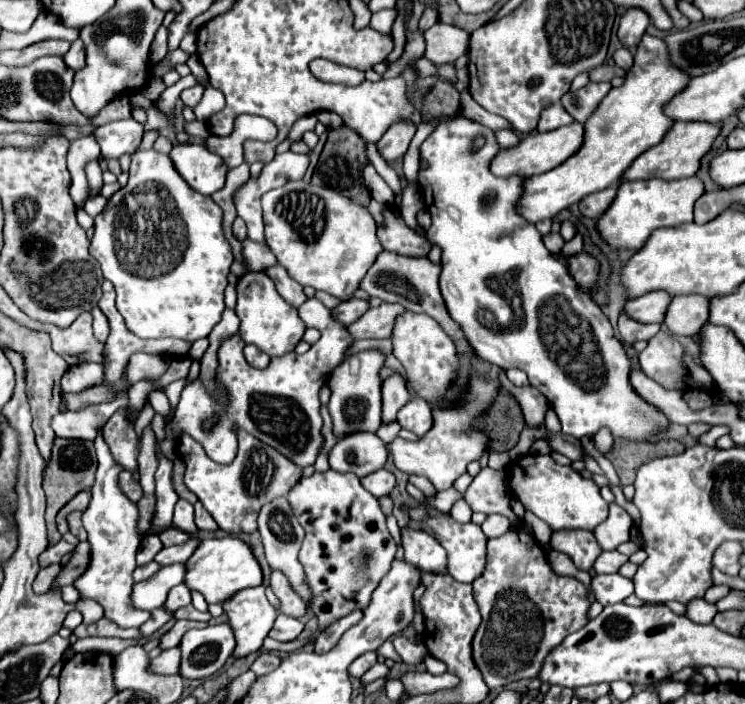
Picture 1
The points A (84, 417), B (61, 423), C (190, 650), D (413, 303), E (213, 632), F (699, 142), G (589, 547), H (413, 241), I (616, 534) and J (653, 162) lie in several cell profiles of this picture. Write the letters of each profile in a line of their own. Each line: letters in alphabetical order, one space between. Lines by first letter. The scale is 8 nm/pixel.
A B
C E
D
F J
G
H
I

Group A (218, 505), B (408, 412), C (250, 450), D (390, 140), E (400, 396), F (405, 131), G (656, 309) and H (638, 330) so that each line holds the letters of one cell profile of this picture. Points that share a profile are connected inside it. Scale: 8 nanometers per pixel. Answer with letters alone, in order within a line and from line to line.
A C
B
D F
E
G
H

